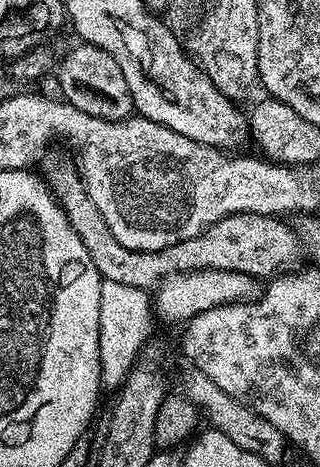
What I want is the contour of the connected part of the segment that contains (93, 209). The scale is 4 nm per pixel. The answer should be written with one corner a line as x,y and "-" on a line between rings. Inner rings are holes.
78,168
51,169
45,173
45,180
51,188
51,194
58,199
60,207
65,211
69,223
73,223
73,229
77,231
77,235
81,235
85,251
89,251
103,281
125,283
125,287
151,291
175,274
197,273
202,269
241,272
258,279
271,279
280,271
290,270
294,266
291,264
301,257
298,232
291,231
287,241
255,241
257,218
254,213
239,213
236,217
230,218
229,224
220,224
217,229
219,238
216,241
207,241
208,239
182,241
173,243
161,251
138,253
121,247
121,243
113,239
109,223
105,223
101,211
97,211
97,203
89,199

